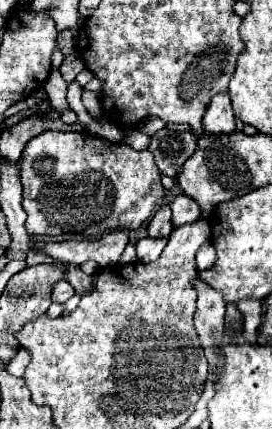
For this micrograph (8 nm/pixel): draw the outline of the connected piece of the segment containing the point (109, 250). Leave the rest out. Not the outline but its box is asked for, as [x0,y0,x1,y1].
[35,232,129,268]

